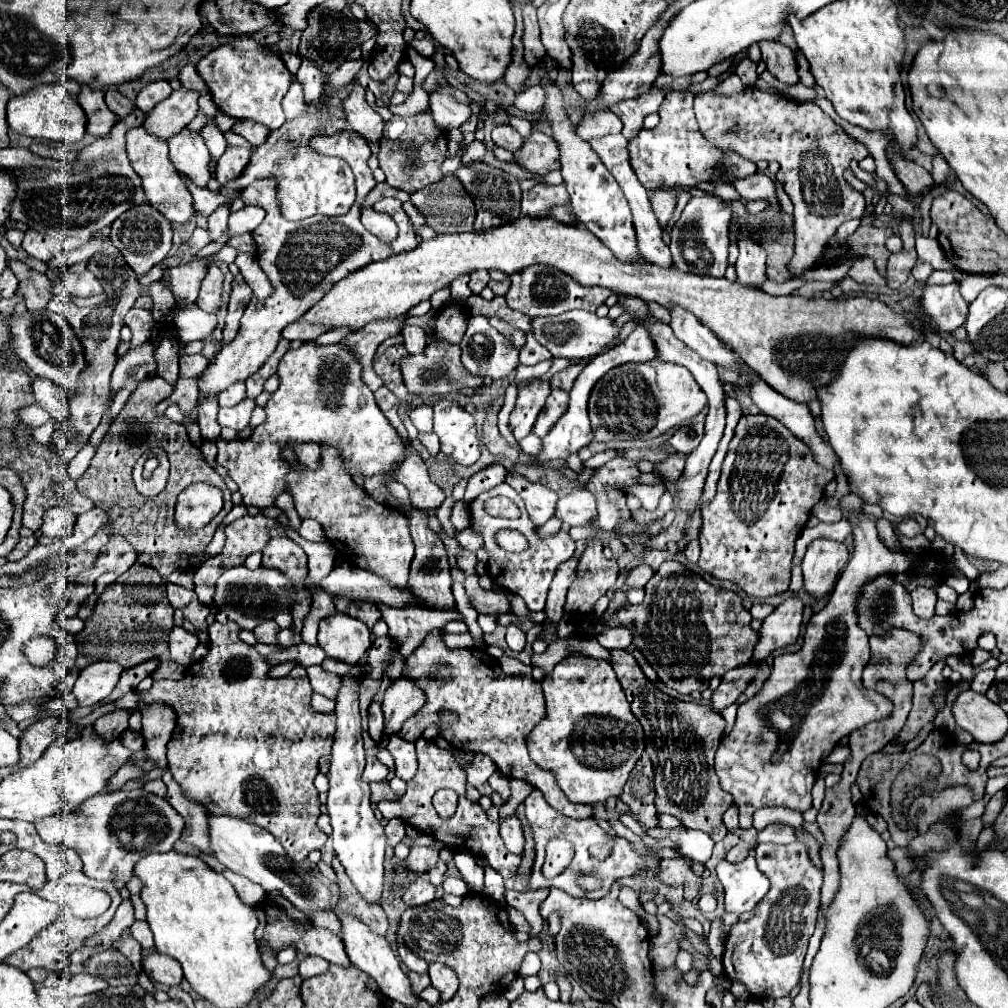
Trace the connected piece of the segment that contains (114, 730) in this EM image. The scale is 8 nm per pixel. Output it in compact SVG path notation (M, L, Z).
M116 709L114 713L100 717L100 719L94 723L94 731L96 731L106 743L110 743L112 739L118 739L124 729L128 729L128 717L130 717L130 711L128 711L128 709Z

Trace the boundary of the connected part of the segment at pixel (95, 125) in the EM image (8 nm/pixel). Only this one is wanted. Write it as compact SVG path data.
M82 87L80 95L78 95L78 103L82 105L82 109L88 117L86 131L94 137L108 137L112 131L112 125L116 125L118 117L104 103L104 93L100 89Z

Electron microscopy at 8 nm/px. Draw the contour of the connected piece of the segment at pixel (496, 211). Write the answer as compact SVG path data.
M476 161L472 165L458 167L454 175L460 179L460 183L464 185L464 189L468 191L468 195L476 205L476 223L474 223L476 231L506 225L508 221L514 221L520 215L520 181L510 173L504 173L502 169L496 169L484 161Z

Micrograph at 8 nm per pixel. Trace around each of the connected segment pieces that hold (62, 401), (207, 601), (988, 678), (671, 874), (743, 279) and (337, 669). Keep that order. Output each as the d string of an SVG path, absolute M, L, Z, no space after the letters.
M36 377L32 381L32 393L34 393L36 403L42 409L46 409L50 413L50 417L56 419L58 423L66 421L70 417L68 395L58 385L52 385L52 381L48 381L44 377Z
M200 583L194 587L198 599L204 603L204 605L212 605L214 601L214 593L216 593L216 587L212 583Z
M978 671L976 677L972 679L970 689L972 691L978 691L978 693L986 693L992 681L994 681L994 671Z
M676 859L676 861L662 861L660 863L660 879L666 885L684 885L684 899L692 901L698 893L698 887L702 885L702 879L696 877L690 871L688 859Z
M740 237L738 241L740 257L736 261L736 273L738 283L758 287L762 281L766 281L766 253L762 245L756 245L756 241L748 241L748 237Z
M326 657L326 659L324 659L324 663L322 663L322 667L324 667L324 669L328 669L330 673L336 673L336 675L340 675L340 677L342 677L342 675L346 675L346 673L348 673L348 669L351 668L351 665Z

